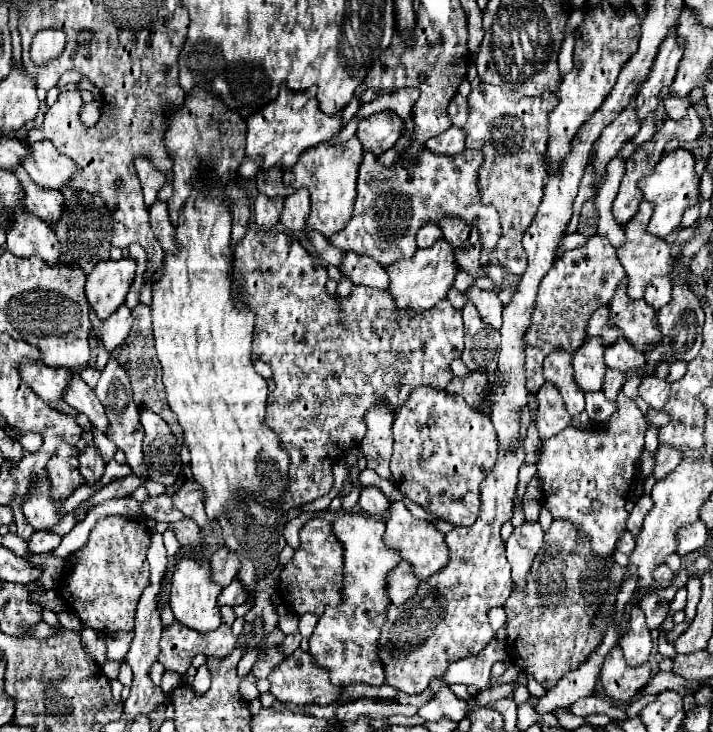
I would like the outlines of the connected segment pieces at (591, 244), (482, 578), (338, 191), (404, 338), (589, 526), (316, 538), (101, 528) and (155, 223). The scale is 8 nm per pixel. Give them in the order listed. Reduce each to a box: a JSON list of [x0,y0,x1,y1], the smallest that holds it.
[[524,234,626,390],[380,444,524,694],[283,136,364,238],[232,228,464,510],[536,390,648,556],[278,518,344,616],[59,516,150,632],[148,200,178,254]]

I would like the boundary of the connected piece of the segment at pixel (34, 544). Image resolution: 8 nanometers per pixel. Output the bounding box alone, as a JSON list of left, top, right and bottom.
[28,530,62,554]

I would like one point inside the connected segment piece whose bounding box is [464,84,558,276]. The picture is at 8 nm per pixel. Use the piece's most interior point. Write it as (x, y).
(511, 131)

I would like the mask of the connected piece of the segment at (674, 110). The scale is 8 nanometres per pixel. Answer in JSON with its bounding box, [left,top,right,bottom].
[662,88,692,120]

